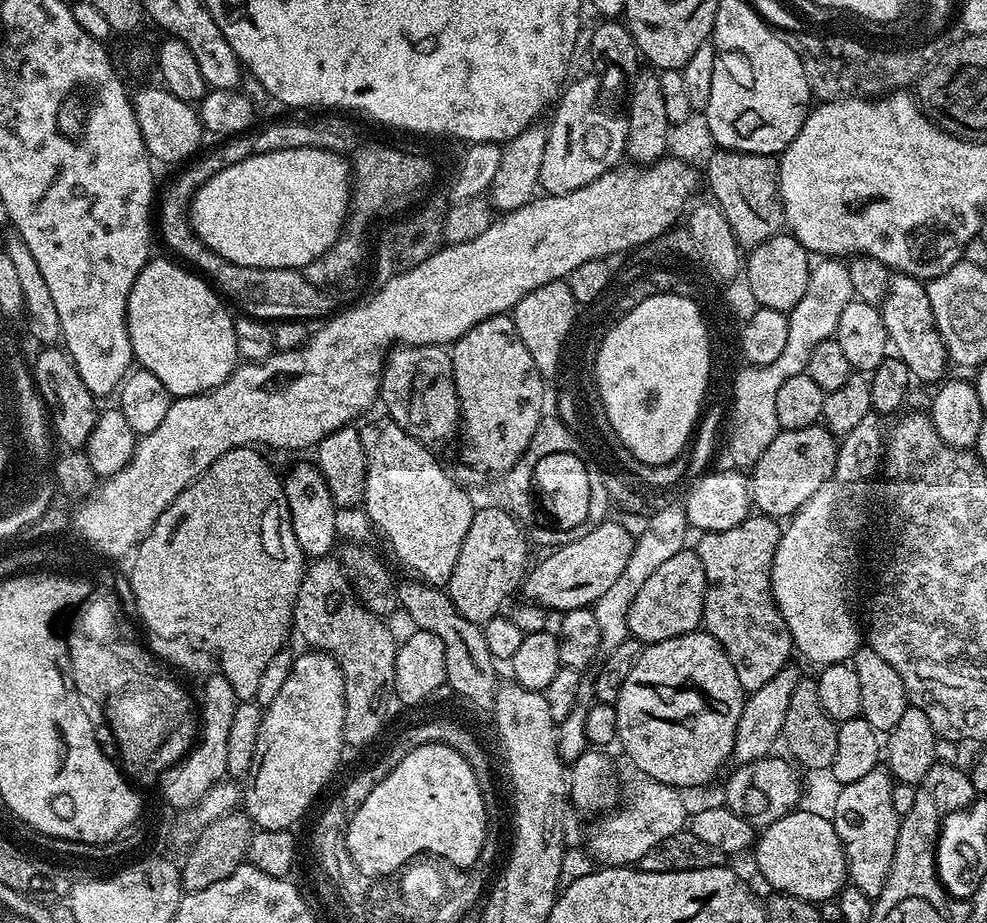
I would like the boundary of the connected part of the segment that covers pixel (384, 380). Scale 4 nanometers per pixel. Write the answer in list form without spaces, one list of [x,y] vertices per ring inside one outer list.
[[[413,344],[397,346],[388,353],[384,362],[384,372],[380,376],[379,403],[384,403],[387,419],[393,420],[406,434],[410,434],[425,446],[444,444],[455,432],[462,428],[460,419],[460,399],[454,382],[452,358],[447,347],[438,344]]]

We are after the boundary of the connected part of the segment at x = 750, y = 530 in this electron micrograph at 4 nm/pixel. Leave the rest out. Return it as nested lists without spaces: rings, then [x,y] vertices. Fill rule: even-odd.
[[[750,514],[731,530],[703,533],[694,544],[708,583],[703,627],[724,647],[748,694],[766,686],[794,656],[792,635],[772,596],[772,563],[782,531],[776,524],[771,516]]]

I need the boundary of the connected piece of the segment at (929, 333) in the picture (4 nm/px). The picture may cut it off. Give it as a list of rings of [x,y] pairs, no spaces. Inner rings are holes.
[[[893,275],[892,280],[888,283],[888,292],[884,295],[884,302],[879,305],[879,309],[880,317],[884,319],[884,325],[888,331],[891,347],[894,349],[895,355],[909,368],[911,379],[916,382],[918,380],[943,381],[950,368],[950,359],[947,348],[943,344],[942,334],[936,328],[925,281],[915,280],[913,276]]]

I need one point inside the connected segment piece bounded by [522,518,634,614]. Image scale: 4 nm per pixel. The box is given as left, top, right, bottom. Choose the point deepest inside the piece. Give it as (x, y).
(574, 575)

